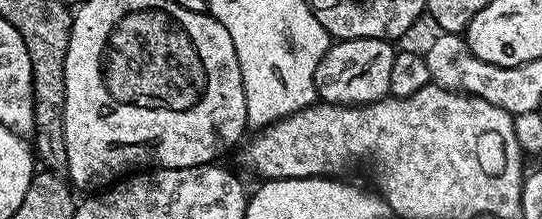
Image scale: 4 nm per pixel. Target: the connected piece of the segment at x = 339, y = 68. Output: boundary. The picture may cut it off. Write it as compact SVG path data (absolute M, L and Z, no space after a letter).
M340 39L327 48L325 57L317 65L315 74L315 93L325 103L345 103L358 105L376 103L390 92L389 73L393 69L396 48L385 39Z

